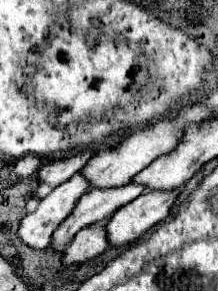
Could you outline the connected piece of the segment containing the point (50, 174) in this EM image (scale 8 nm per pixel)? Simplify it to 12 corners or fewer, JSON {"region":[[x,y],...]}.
{"region":[[80,152],[38,170],[38,182],[56,188],[92,158]]}

